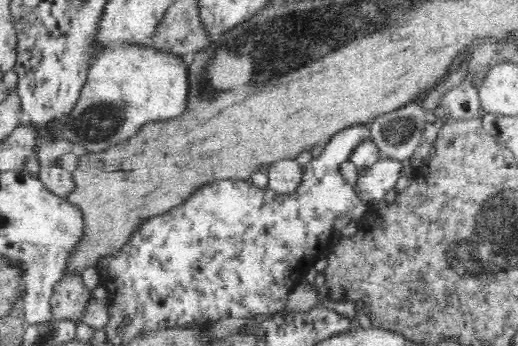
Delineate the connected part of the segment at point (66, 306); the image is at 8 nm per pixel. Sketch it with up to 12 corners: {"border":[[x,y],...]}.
{"border":[[80,274],[54,288],[51,318],[78,324],[92,299]]}

